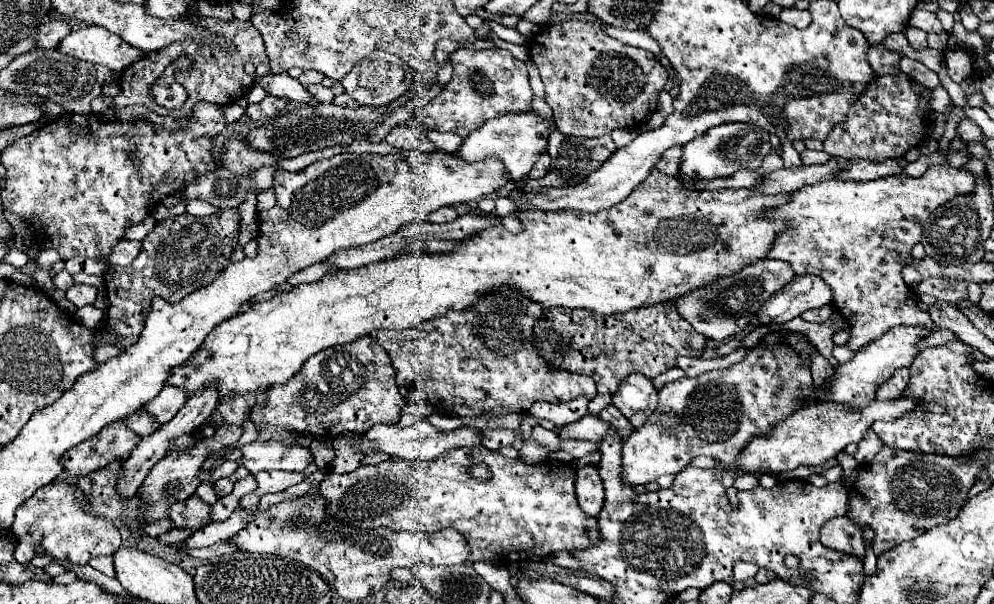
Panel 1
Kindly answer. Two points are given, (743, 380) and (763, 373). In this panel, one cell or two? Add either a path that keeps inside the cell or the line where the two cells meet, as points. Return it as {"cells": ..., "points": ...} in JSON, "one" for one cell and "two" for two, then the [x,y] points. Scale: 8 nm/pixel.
{"cells":"one","points":[[753,375]]}

